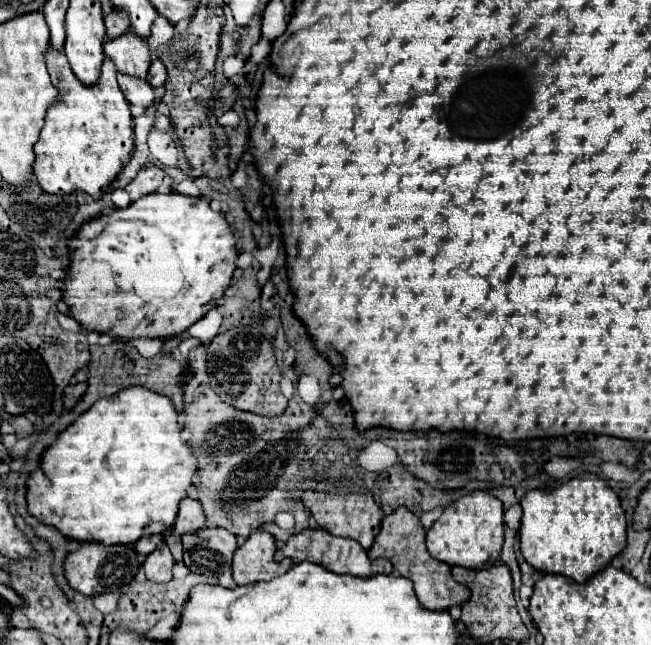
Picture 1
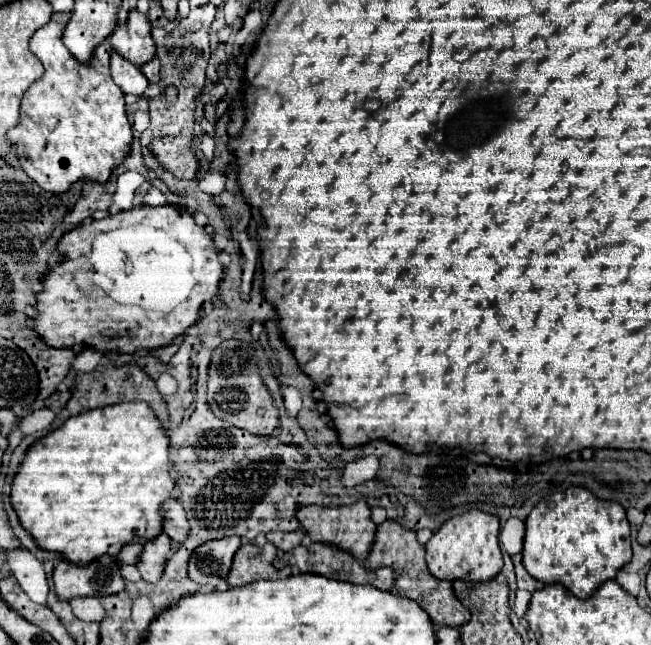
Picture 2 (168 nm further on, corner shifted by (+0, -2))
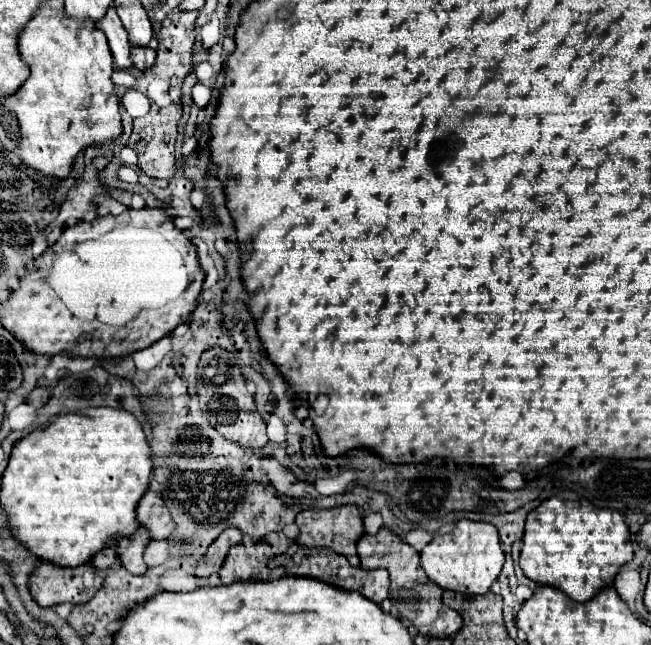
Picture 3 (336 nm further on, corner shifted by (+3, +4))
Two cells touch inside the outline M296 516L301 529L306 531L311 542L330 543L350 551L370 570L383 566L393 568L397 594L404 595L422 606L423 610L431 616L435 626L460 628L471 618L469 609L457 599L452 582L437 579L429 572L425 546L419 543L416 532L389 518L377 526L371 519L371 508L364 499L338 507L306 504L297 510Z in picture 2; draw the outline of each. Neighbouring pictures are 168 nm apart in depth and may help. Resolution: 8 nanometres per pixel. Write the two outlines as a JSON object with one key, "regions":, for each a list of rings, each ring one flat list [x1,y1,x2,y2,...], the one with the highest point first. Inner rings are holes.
{"regions":[[[364,499,338,507,306,504,297,510,296,516,301,529,306,531,311,542,337,545,340,549,350,551,360,562,364,563,367,560,376,536,377,524,371,519,371,508]],[[386,519,377,526,376,536,372,549,363,563,367,569,374,570,378,567,391,567,394,572,394,585,397,594,404,595,429,614,435,626,451,626,460,628,471,618,469,609,457,599,452,582,446,579,437,579,429,572,426,562,426,550,424,544,419,543,415,531,404,527,400,522]]]}

